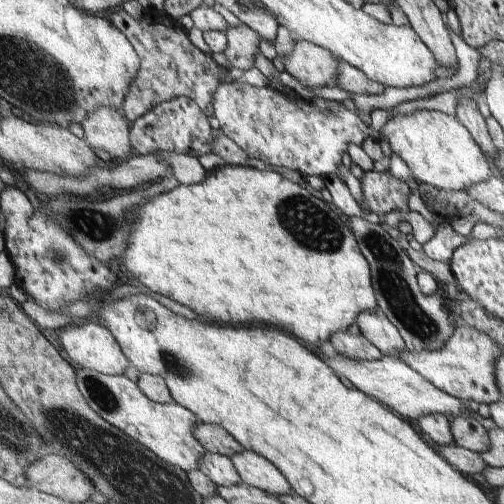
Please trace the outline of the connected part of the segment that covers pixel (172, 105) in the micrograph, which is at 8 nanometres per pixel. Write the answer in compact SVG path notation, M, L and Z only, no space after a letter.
M182 96L164 102L153 109L147 116L133 124L132 144L137 154L150 155L161 151L184 152L200 158L214 153L214 128L208 114L192 98Z

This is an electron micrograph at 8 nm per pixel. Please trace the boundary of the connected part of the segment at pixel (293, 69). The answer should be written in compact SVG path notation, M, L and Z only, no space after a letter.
M298 40L290 56L282 56L286 71L306 87L337 86L342 74L340 60L328 48L308 40Z

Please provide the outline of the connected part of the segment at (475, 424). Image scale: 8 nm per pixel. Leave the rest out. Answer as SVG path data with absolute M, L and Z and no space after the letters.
M454 416L450 422L450 430L454 436L456 445L467 450L480 453L490 448L490 438L488 438L488 427L484 422L469 416Z

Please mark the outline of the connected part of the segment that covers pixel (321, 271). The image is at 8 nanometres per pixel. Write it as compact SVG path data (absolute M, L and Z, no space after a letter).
M226 165L209 171L210 176L206 182L200 184L178 186L176 190L164 192L152 200L146 200L142 206L142 218L132 226L132 236L130 236L130 246L126 250L126 255L122 264L128 268L128 274L134 274L139 282L144 282L146 287L154 292L160 292L164 296L170 296L178 300L180 304L214 318L224 324L257 325L266 324L287 331L300 339L308 347L318 350L322 344L332 341L332 336L336 332L350 330L354 324L359 325L358 318L364 312L379 312L380 304L374 281L372 278L372 268L368 258L360 248L360 242L350 226L350 217L339 211L332 203L325 202L324 199L314 196L308 191L305 184L300 185L280 172L270 172L269 170L258 170L248 165Z

